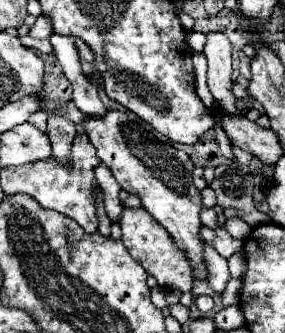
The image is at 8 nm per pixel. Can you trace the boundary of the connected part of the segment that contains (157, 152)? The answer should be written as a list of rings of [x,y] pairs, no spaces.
[[[108,111],[104,117],[84,119],[86,135],[96,147],[100,161],[112,171],[120,187],[140,197],[142,207],[164,227],[172,237],[174,245],[188,259],[192,277],[206,279],[208,267],[204,259],[204,241],[200,237],[202,221],[202,197],[192,183],[194,163],[190,157],[170,143],[160,143],[152,133],[146,133],[138,123],[130,121],[122,111]]]

